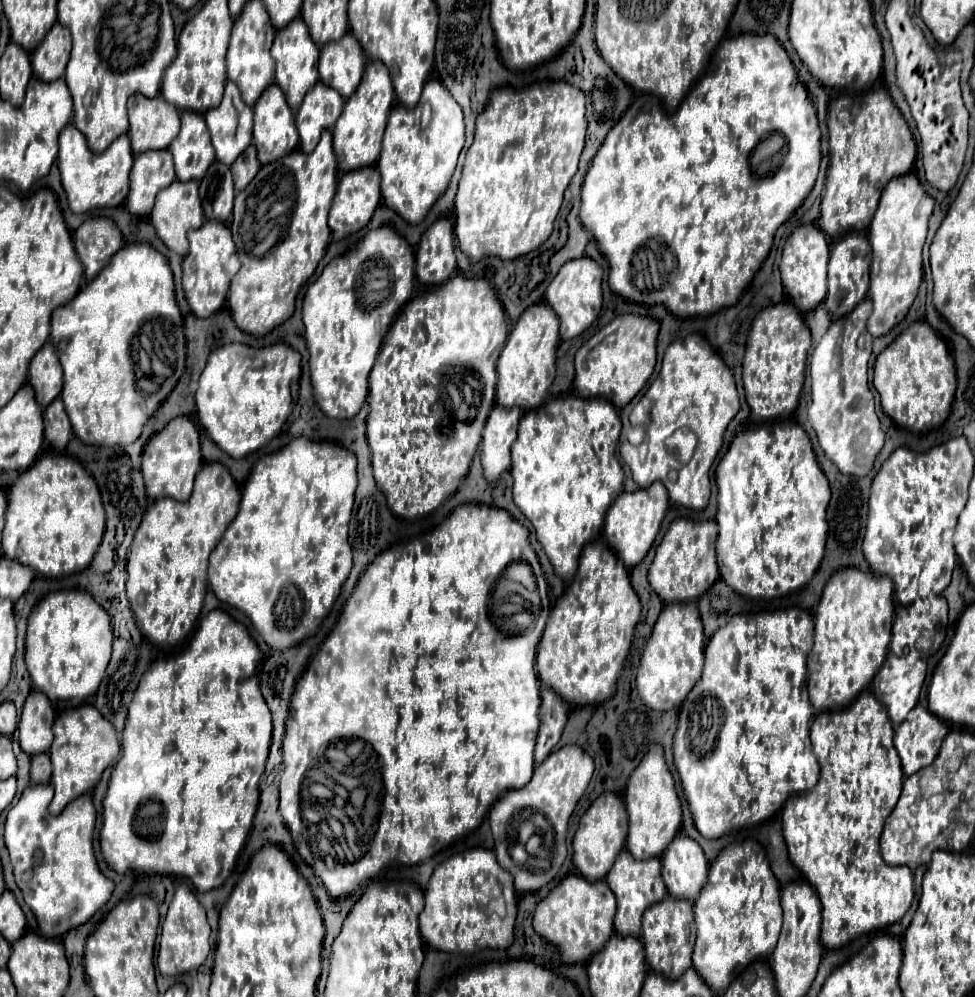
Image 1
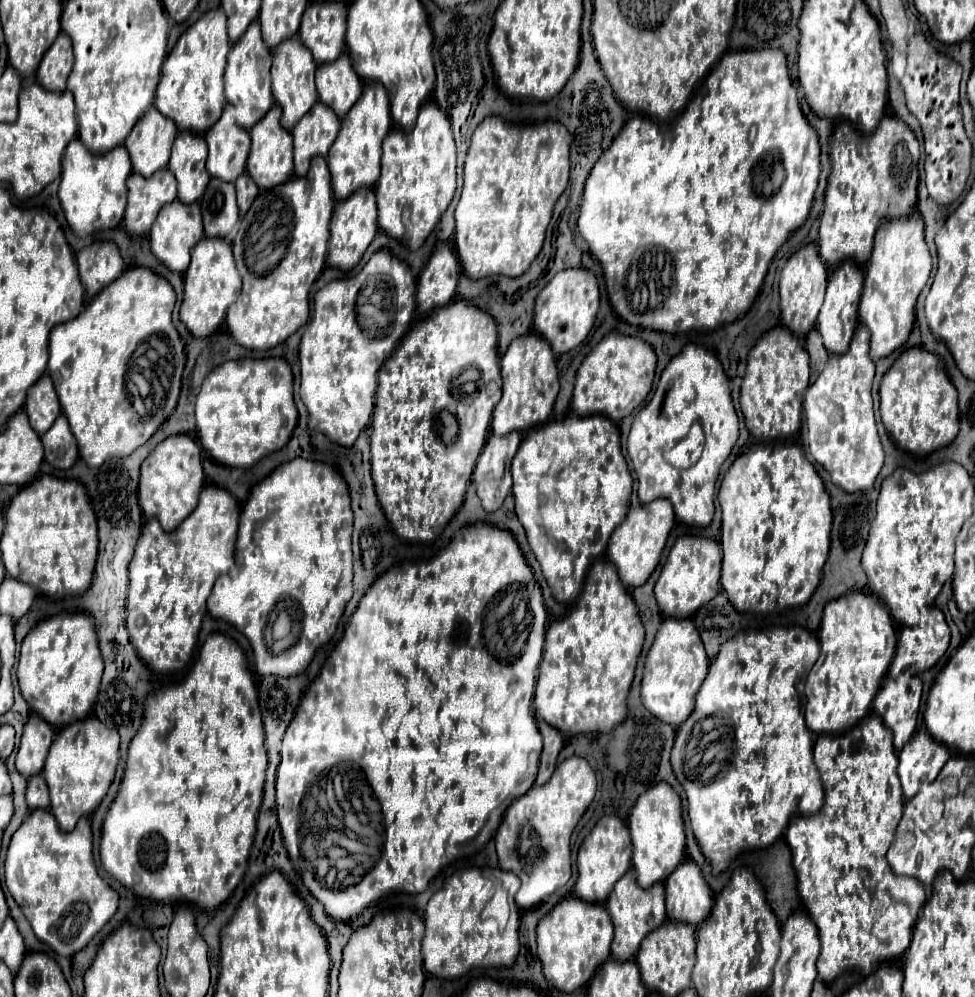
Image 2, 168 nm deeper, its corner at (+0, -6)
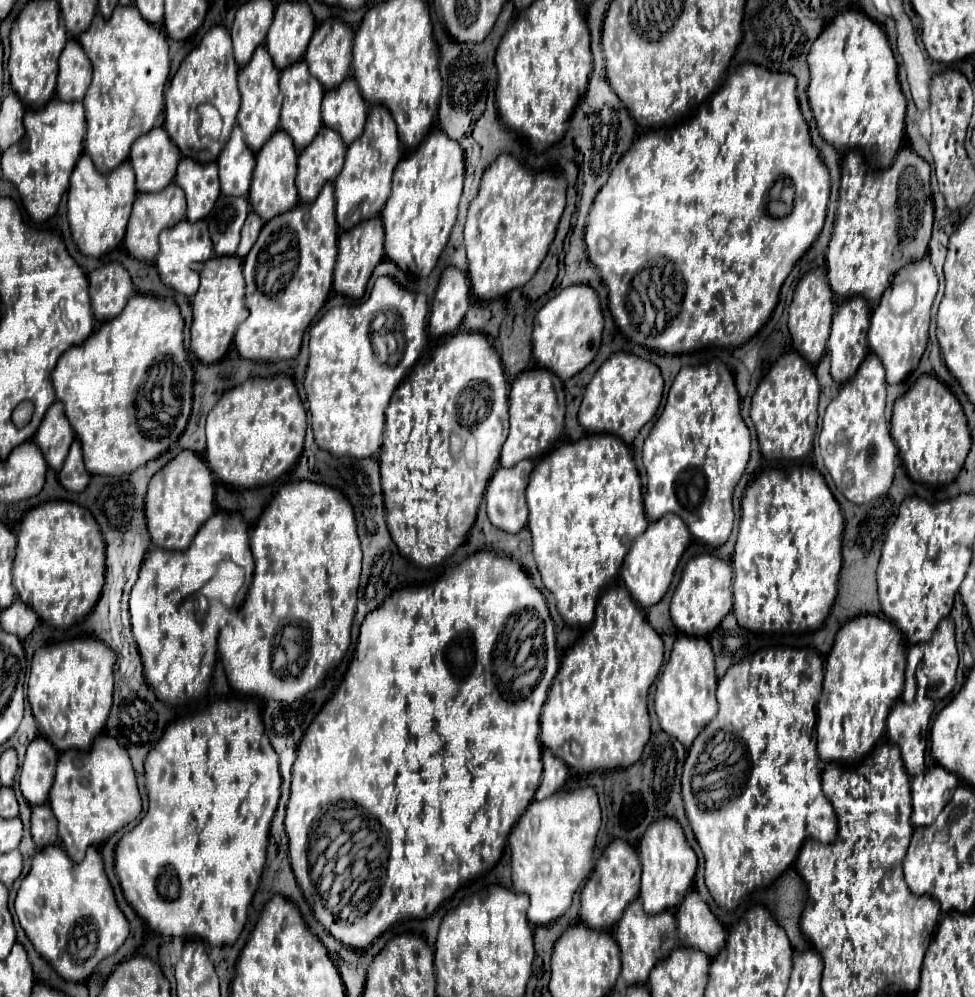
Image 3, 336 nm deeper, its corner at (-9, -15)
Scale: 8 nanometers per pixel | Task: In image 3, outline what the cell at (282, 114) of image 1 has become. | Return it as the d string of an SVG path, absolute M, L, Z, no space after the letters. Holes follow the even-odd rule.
M277 130L257 152L257 166L253 170L249 190L251 206L263 220L271 220L273 216L277 216L277 212L285 212L285 208L293 208L293 204L299 202L295 176L297 176L297 148L293 146L287 132Z

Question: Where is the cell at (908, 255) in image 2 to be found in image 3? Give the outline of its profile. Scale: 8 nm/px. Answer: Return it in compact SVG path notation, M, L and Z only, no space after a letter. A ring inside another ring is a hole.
M925 256L921 260L909 262L893 276L893 282L883 292L877 308L873 310L867 340L871 352L877 354L883 364L887 372L885 380L889 384L901 382L917 368L927 346L927 330L935 294L937 294L937 274L929 256Z

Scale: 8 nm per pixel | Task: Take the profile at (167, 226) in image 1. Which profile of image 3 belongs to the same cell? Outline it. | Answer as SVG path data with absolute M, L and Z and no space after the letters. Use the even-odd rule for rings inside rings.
M181 220L175 226L169 226L169 228L165 228L165 232L161 232L159 246L161 246L161 250L155 260L155 266L159 270L161 280L185 296L195 296L195 292L199 288L199 274L191 268L191 264L205 262L205 260L209 260L209 256L213 256L213 244L209 238L207 222L205 220L197 220L197 222Z

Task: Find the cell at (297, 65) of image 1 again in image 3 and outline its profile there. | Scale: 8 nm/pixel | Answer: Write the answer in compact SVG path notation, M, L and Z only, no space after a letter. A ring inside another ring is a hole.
M299 60L281 72L281 92L285 96L283 110L281 110L281 130L285 130L291 136L295 148L301 150L313 140L313 136L317 136L319 128L323 126L321 100L323 100L325 88L317 78L309 76L309 66L305 64L305 60Z

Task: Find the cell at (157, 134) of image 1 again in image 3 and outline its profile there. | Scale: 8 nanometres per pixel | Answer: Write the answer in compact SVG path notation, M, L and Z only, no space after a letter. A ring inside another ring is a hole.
M157 126L135 140L129 160L137 176L137 190L161 192L173 182L181 154L165 128Z

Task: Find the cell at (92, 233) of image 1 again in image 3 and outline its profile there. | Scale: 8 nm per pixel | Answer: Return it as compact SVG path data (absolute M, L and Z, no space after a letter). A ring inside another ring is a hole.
M109 262L101 268L95 268L89 274L89 286L93 314L97 320L109 320L117 316L133 294L131 276L119 262Z

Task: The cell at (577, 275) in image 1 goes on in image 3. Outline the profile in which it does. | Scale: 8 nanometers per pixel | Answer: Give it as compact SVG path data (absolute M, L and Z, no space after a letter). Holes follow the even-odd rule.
M571 284L551 298L535 316L533 360L553 370L561 380L581 372L597 354L603 332L603 314L597 292L589 284Z

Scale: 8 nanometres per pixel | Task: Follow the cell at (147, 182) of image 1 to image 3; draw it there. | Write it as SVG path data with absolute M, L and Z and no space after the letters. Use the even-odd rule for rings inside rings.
M171 182L165 190L161 190L157 194L139 192L137 200L133 204L127 234L125 234L127 252L139 260L153 262L157 256L157 240L159 240L161 230L167 228L169 224L177 224L177 220L183 220L183 218L185 218L185 192L181 190L179 184Z

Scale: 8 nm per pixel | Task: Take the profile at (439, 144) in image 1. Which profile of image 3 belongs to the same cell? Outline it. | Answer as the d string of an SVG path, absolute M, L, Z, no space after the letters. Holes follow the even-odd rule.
M441 128L433 130L419 148L399 160L393 172L393 192L381 212L385 228L385 256L389 260L417 276L427 276L435 268L457 218L463 176L465 156L461 146L445 136Z

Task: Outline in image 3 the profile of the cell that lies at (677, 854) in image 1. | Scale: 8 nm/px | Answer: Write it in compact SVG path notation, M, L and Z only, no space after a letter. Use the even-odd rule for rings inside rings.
M697 890L687 892L675 916L683 946L697 948L711 958L725 946L727 932Z

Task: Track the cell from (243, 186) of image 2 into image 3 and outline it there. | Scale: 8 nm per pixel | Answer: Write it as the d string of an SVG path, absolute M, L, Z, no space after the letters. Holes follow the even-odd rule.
M249 210L249 216L247 216L245 226L241 230L241 242L239 242L239 250L237 250L239 258L245 258L249 248L255 244L257 236L259 236L259 230L261 230L261 224L265 224L263 218L259 214L255 214L253 210Z

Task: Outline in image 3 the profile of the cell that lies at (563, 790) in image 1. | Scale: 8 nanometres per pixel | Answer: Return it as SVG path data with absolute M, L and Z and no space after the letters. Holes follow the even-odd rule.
M581 786L577 790L567 790L567 792L559 790L545 800L533 800L525 810L525 814L519 818L517 826L509 834L511 878L513 878L513 890L527 892L531 898L531 906L527 910L531 924L545 926L569 910L573 894L593 870L595 864L593 848L599 826L601 826L601 806L597 790L593 786Z

